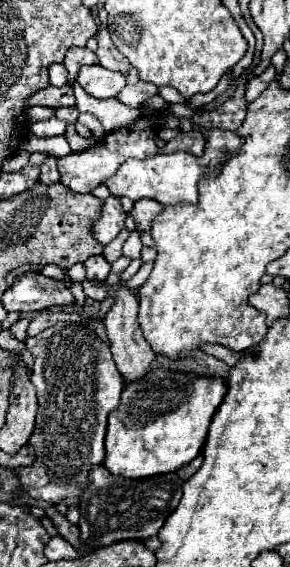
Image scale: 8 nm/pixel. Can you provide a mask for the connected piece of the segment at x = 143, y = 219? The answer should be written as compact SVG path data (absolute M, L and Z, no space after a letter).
M139 199L139 201L135 201L133 209L129 211L129 215L135 221L135 231L139 231L139 235L141 235L143 247L153 247L151 221L159 213L159 209L163 209L163 205L161 203L155 203L153 199Z

